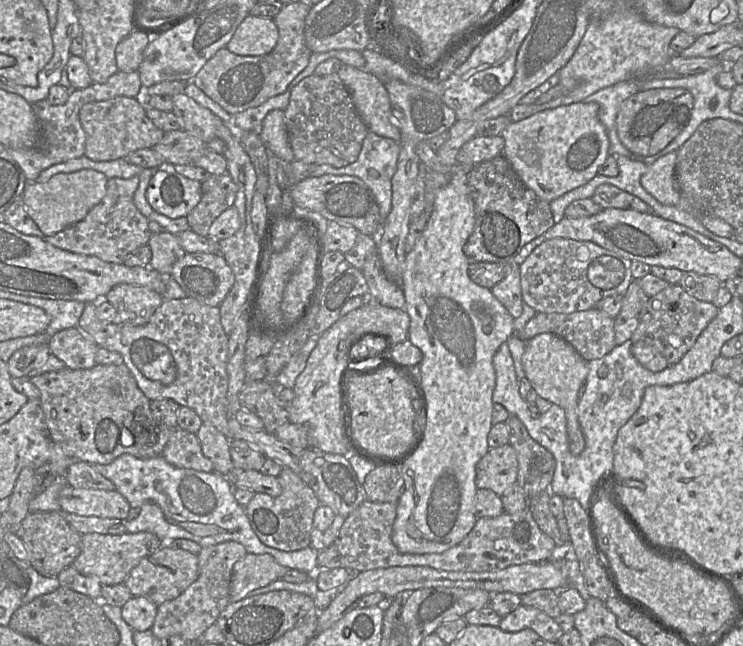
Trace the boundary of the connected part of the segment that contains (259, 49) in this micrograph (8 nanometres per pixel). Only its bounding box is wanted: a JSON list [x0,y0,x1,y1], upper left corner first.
[226,15,279,56]

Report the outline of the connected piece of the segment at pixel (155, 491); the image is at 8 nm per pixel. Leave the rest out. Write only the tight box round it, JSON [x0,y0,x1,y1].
[90,454,322,598]

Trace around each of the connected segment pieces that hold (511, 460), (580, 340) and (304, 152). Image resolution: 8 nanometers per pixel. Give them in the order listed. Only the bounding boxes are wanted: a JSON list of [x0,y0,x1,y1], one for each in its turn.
[[476,443,517,497],[516,307,617,361],[284,73,369,168]]

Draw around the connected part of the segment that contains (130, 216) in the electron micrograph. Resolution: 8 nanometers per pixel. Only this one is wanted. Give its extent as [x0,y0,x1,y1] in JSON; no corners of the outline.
[43,176,152,264]

